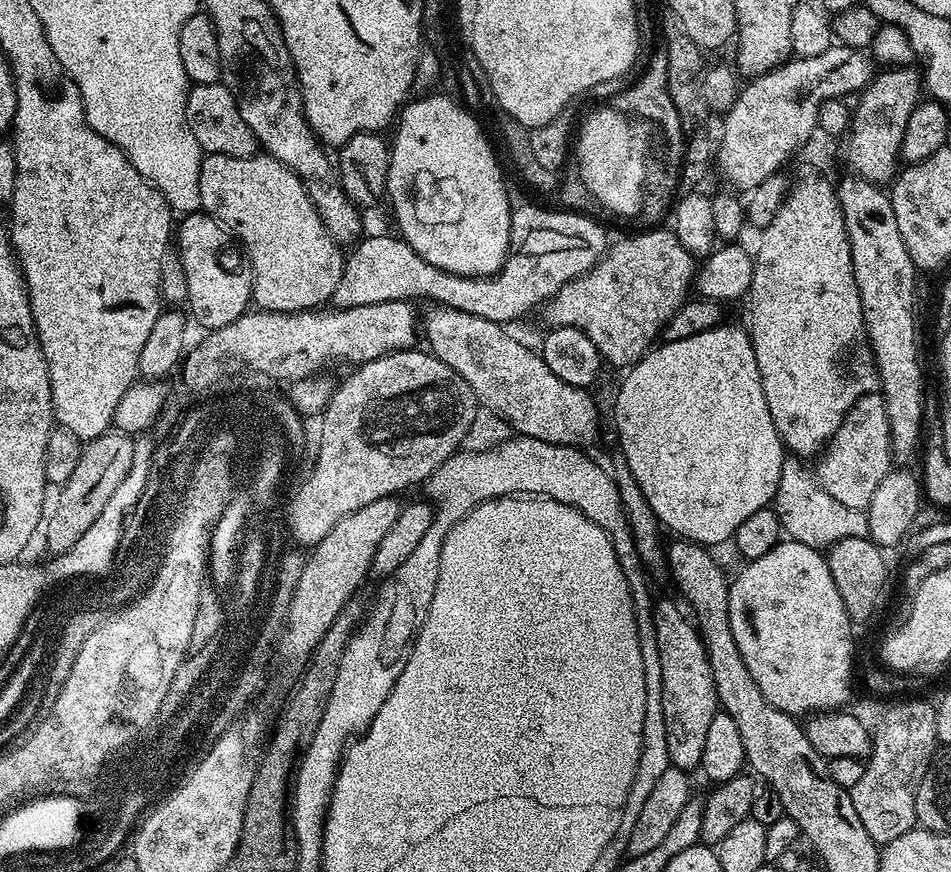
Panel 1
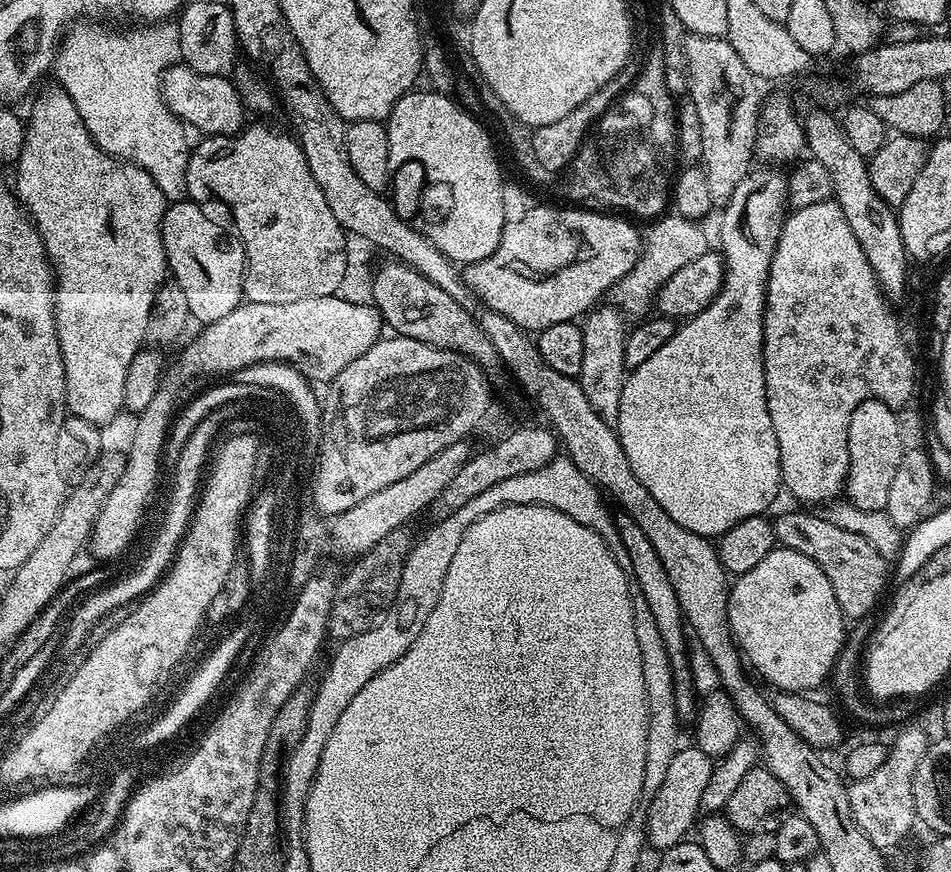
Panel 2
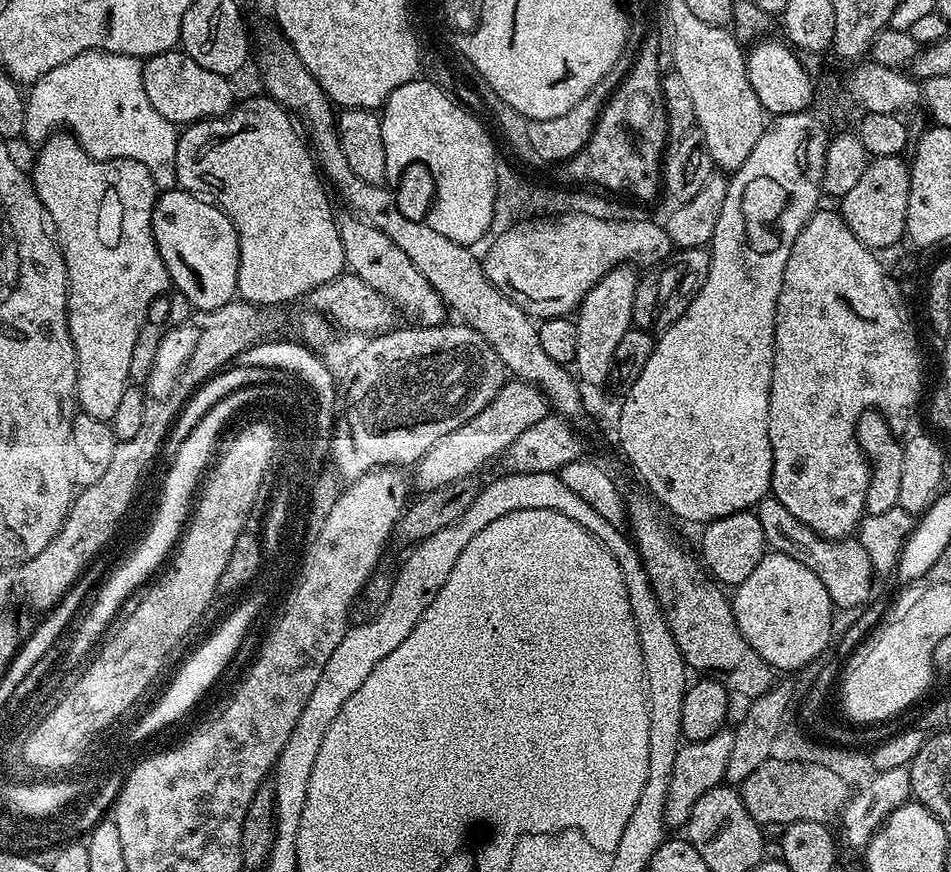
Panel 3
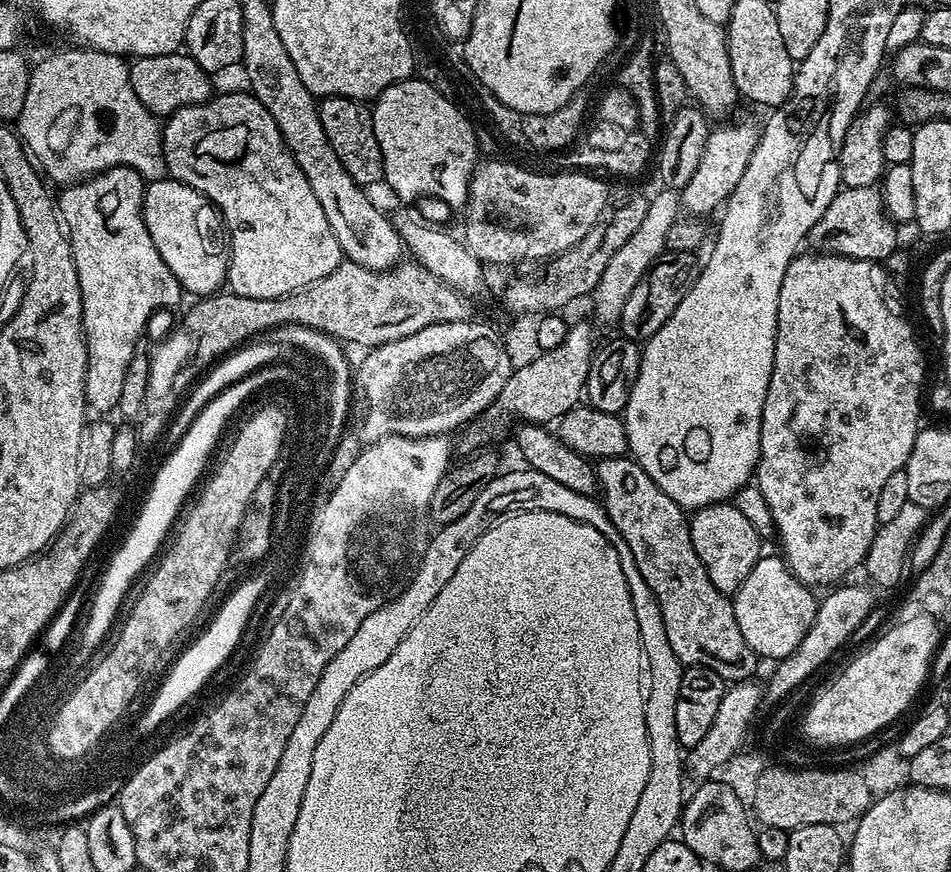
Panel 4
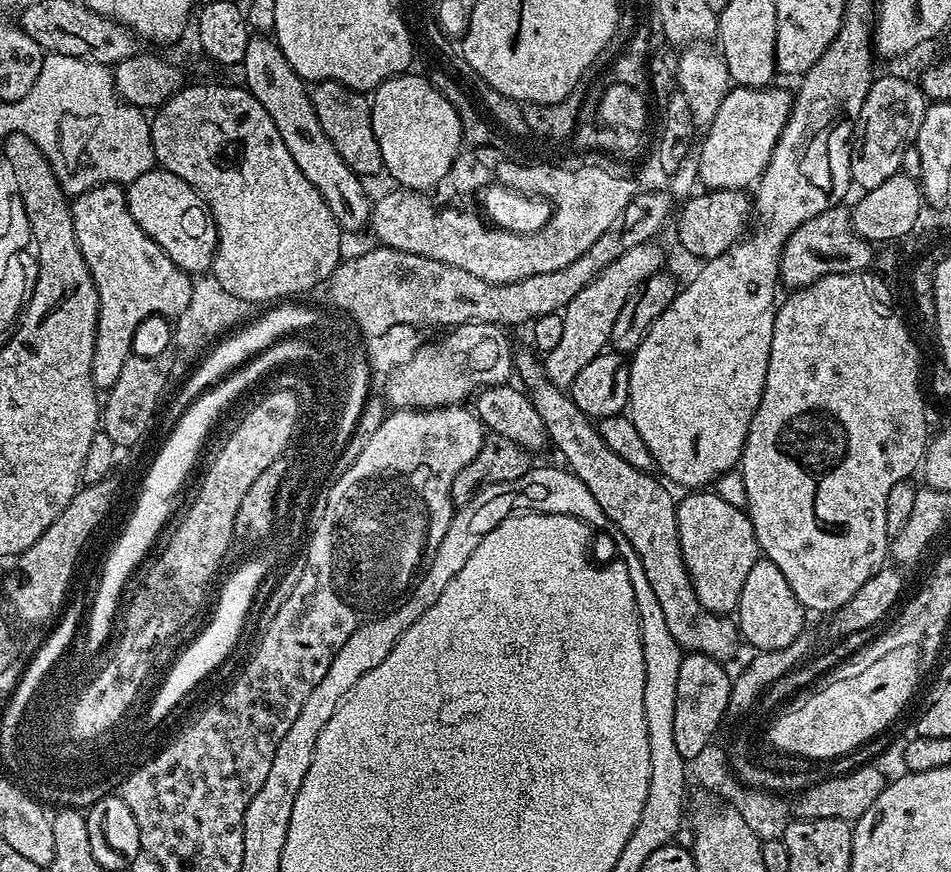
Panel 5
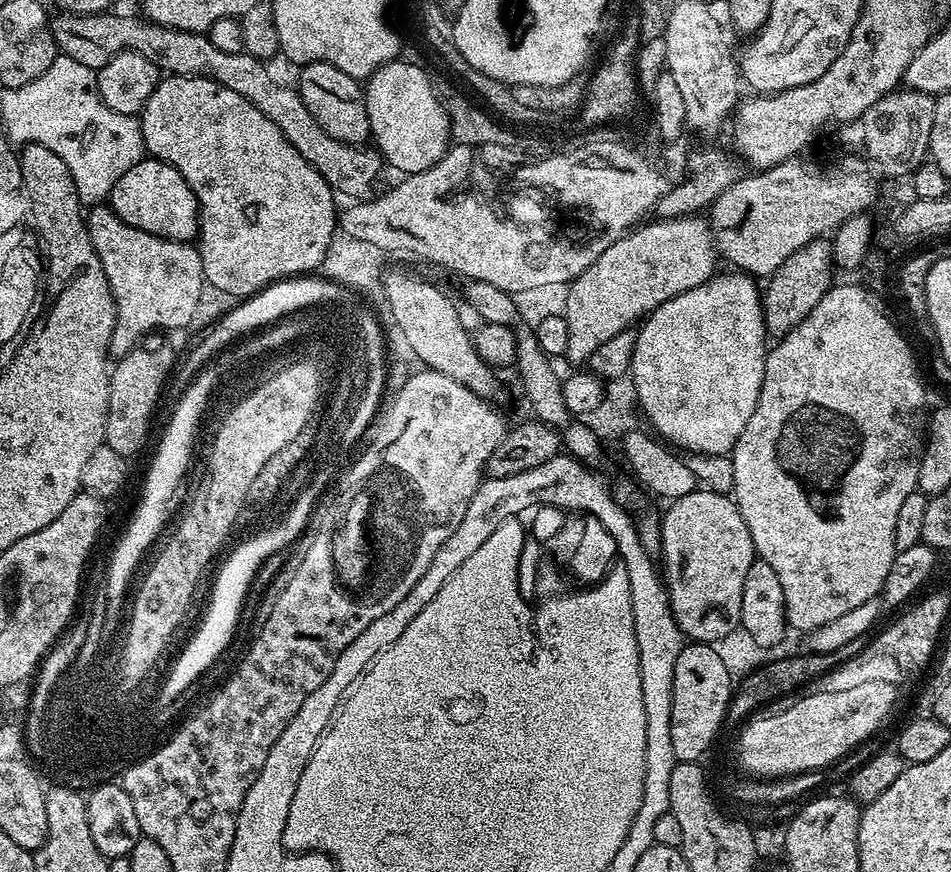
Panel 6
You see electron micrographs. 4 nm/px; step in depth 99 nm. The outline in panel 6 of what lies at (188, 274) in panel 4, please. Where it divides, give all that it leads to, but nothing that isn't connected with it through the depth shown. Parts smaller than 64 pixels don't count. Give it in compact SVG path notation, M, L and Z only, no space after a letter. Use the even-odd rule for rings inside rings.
M145 158L140 160L118 182L114 182L114 190L108 195L107 203L112 212L122 218L130 226L164 240L183 240L192 242L200 231L200 204L190 190L186 178L161 160Z

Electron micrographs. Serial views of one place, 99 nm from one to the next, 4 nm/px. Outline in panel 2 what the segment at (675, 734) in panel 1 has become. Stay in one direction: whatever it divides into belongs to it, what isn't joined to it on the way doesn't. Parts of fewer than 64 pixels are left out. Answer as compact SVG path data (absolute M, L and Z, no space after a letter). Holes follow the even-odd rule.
M617 511L614 519L618 534L622 538L622 546L626 546L626 558L630 558L630 576L634 581L635 591L642 598L646 598L646 606L650 606L650 614L654 614L658 630L662 630L662 642L666 642L666 654L670 658L672 677L676 683L676 713L680 718L691 717L698 707L698 696L692 693L692 672L688 669L687 658L684 657L688 652L689 640L686 635L684 611L680 609L674 586L670 586L666 566L662 566L662 558L658 558L658 550L654 550L654 542L650 542L650 538L642 534L638 522L634 522L634 518L630 518L625 512Z

